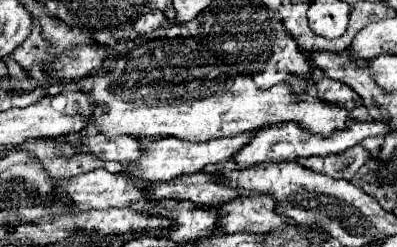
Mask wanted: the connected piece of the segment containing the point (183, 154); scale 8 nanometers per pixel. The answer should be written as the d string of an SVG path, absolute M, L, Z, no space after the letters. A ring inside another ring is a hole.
M262 129L256 131L248 131L248 133L240 133L236 137L222 137L222 139L210 139L204 143L190 143L190 141L180 141L176 137L162 137L156 139L152 143L144 145L144 157L140 159L140 165L132 165L132 169L122 169L124 173L128 173L130 177L138 177L142 181L170 181L174 177L180 175L192 175L202 171L206 165L214 165L214 163L224 163L228 161L228 157L232 157L234 153L238 153L244 145L248 145L248 141Z

